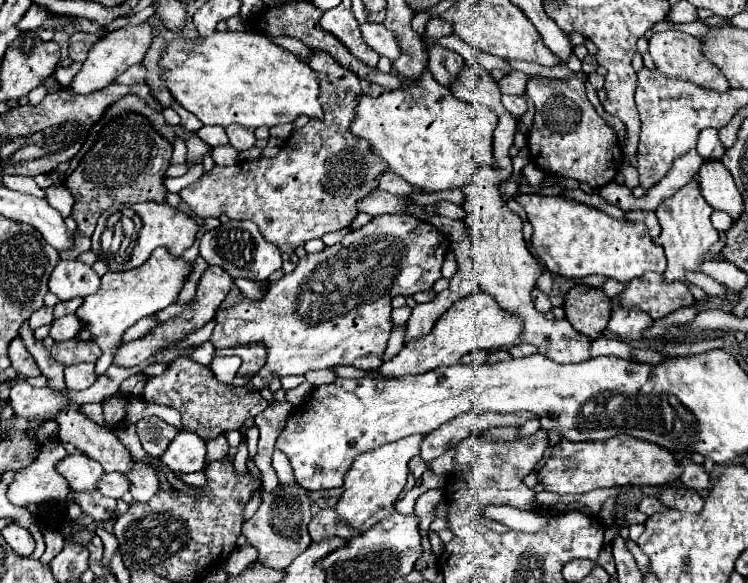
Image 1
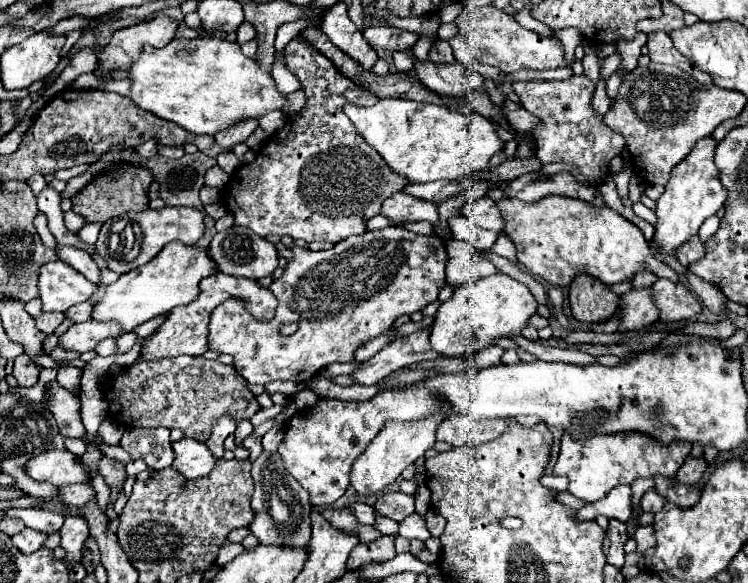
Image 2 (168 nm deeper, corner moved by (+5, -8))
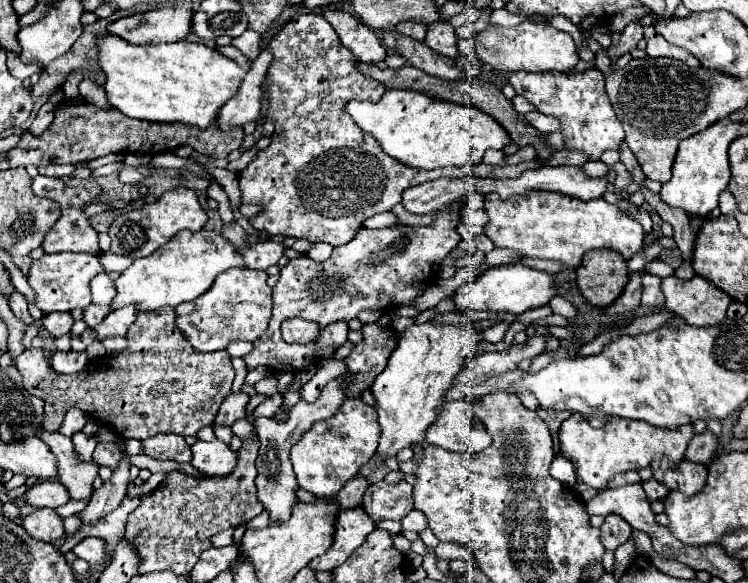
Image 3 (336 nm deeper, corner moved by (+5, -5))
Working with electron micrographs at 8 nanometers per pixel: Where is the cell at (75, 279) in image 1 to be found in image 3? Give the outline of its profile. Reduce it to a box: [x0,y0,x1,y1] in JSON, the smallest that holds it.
[27,253,103,315]

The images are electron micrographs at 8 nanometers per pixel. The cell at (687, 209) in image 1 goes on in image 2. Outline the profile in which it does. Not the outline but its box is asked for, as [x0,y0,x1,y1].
[653,136,727,256]

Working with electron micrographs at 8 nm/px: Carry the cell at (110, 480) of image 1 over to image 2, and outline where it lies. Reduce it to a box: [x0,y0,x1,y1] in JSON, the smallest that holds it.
[61,484,97,508]

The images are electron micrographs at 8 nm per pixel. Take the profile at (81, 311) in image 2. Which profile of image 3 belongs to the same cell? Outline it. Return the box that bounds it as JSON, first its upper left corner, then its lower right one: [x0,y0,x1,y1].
[85,305,111,327]

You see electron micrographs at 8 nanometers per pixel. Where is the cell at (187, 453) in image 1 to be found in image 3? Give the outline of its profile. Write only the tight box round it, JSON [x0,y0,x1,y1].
[191,439,237,475]

